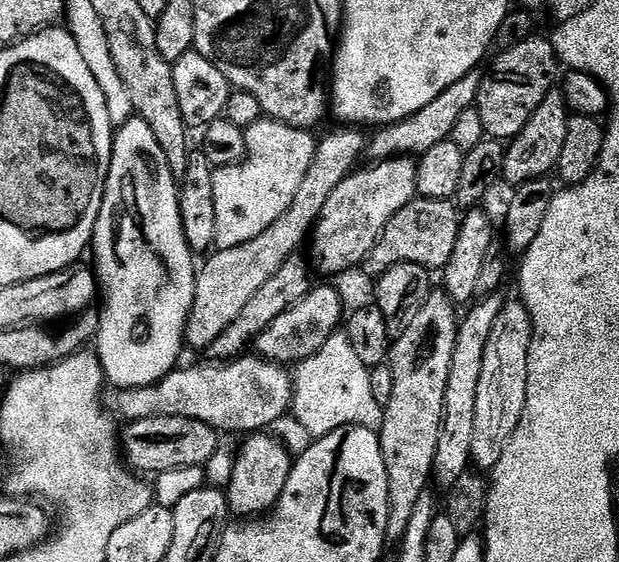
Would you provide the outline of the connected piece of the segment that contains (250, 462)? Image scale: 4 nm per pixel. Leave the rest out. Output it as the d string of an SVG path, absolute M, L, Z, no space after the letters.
M265 432L254 433L242 441L245 443L242 444L241 451L239 449L236 451L233 472L227 487L227 497L229 499L229 509L236 517L238 514L238 519L253 520L258 516L268 515L269 511L277 505L279 496L283 496L283 488L287 488L287 480L289 479L289 473L293 471L294 459L289 458L290 451L287 446L287 451L285 451L283 443L276 442L275 439L268 438L269 436Z

